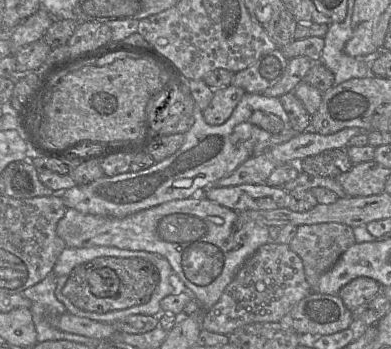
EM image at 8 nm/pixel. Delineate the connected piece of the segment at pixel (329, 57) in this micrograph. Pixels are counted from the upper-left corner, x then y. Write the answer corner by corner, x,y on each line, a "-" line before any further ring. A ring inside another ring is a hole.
346,17
342,22
330,24
328,31
324,36
325,44
318,62
325,65
333,72
335,85
352,78
368,78
375,76
370,67
370,60
349,56
344,51
345,44
352,36
351,22
352,17

